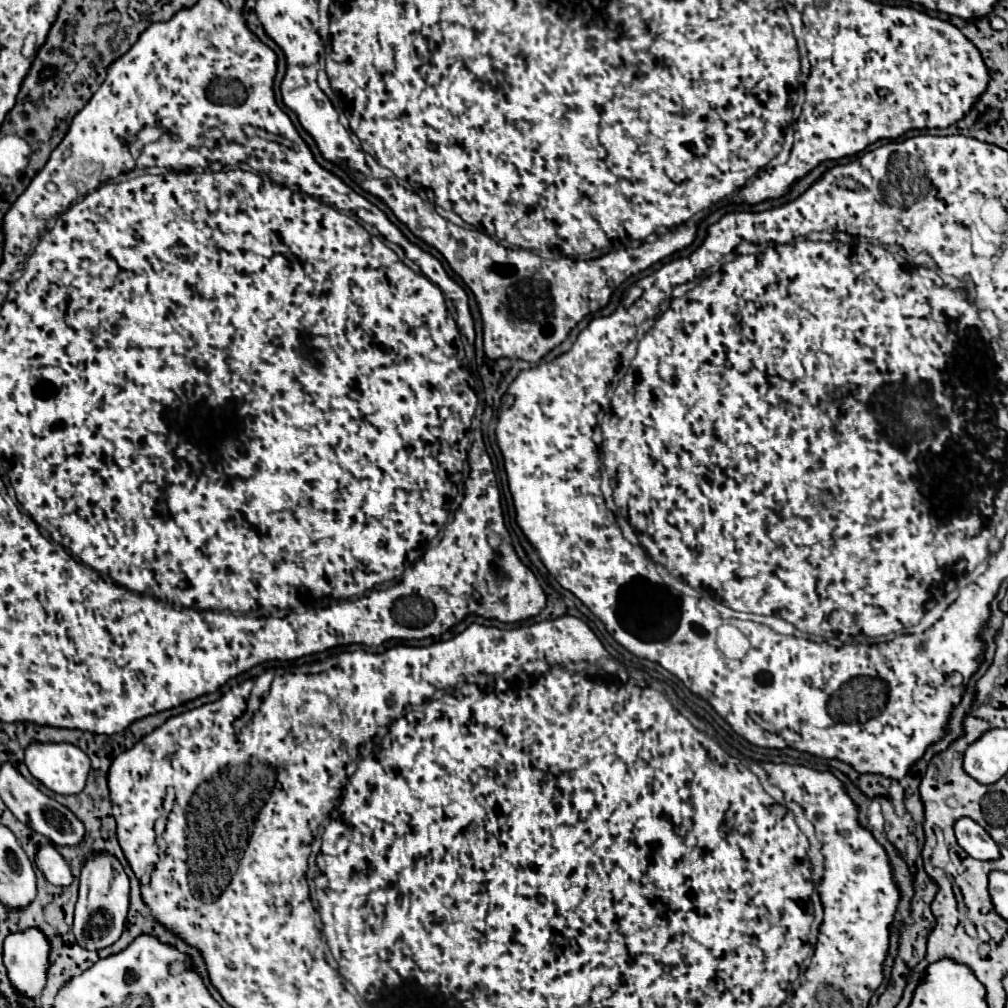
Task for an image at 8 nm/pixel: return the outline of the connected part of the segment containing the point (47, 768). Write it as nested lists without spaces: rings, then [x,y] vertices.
[[[30,742],[24,762],[36,780],[60,794],[78,794],[84,788],[90,772],[90,758],[78,746],[68,742]]]

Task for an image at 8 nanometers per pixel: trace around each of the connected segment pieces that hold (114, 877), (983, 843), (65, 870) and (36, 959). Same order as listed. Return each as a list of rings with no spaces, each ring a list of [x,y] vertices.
[[[98,852],[86,860],[80,874],[80,894],[74,912],[74,936],[82,948],[100,950],[112,946],[120,938],[130,902],[128,894],[130,894],[130,880],[124,874],[122,864],[112,854]]]
[[[958,818],[954,824],[954,834],[958,846],[978,860],[994,860],[1000,856],[996,842],[988,836],[988,832],[970,818]]]
[[[44,844],[36,852],[36,866],[46,876],[48,882],[56,886],[70,886],[72,884],[72,872],[64,856],[56,850],[52,844]]]
[[[34,928],[8,934],[4,940],[4,966],[16,990],[30,998],[38,998],[48,982],[50,940]]]

